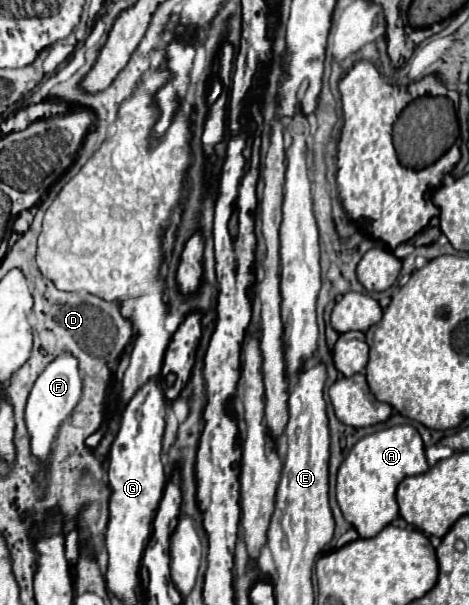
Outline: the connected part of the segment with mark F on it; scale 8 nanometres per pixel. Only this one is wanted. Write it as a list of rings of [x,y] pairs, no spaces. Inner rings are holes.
[[[62,352],[38,376],[38,380],[34,382],[34,388],[30,392],[28,404],[26,404],[26,426],[28,426],[28,432],[30,432],[32,456],[42,466],[48,462],[50,448],[52,448],[52,442],[58,434],[60,424],[72,414],[72,410],[78,404],[80,396],[82,396],[82,378],[80,378],[80,370],[78,370],[78,360],[72,354]]]

